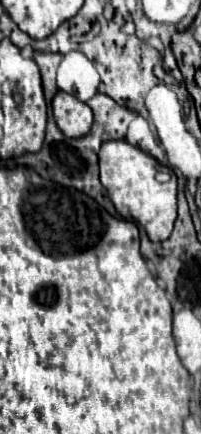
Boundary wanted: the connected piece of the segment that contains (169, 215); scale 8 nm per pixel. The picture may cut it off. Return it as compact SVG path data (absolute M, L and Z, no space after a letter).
M111 140L103 142L99 150L99 178L101 184L107 188L115 210L125 220L129 212L131 220L147 230L151 242L165 242L169 238L178 209L178 182L170 168L161 165L143 150L131 146L127 140Z

